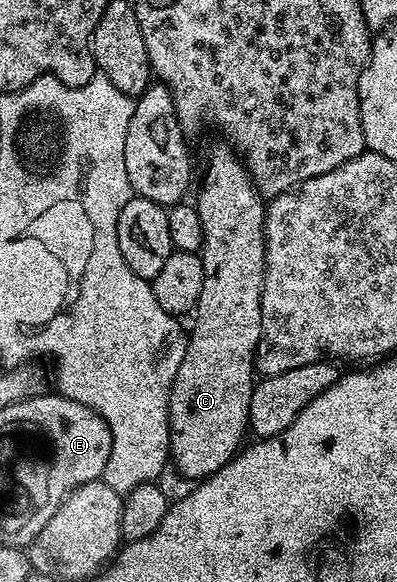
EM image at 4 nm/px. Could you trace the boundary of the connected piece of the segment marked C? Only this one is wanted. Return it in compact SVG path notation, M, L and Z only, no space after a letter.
M221 145L212 147L210 155L206 158L206 171L202 174L202 187L199 188L198 199L196 199L198 215L204 228L204 240L200 251L202 267L204 268L204 288L200 288L200 300L192 314L194 327L189 327L188 330L184 360L180 360L176 380L170 389L170 457L172 466L175 466L184 477L194 478L193 480L207 478L209 474L215 474L217 470L224 468L224 464L232 461L243 445L242 437L247 437L252 392L256 381L258 341L262 338L262 285L264 284L264 272L266 271L266 206L262 195L258 193L254 185L254 179L250 177L250 172L246 169L246 163L229 145Z

